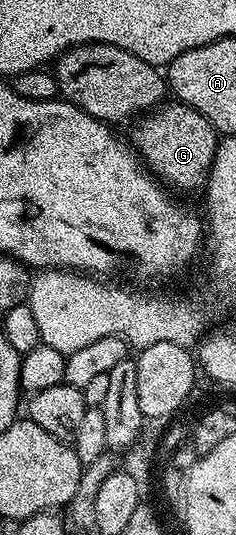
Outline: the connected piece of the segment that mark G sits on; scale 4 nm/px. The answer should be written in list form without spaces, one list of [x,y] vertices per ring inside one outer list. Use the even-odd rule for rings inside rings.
[[[181,103],[163,104],[137,118],[132,144],[147,169],[167,186],[178,189],[202,189],[210,177],[210,168],[218,150],[220,134],[200,111]]]

